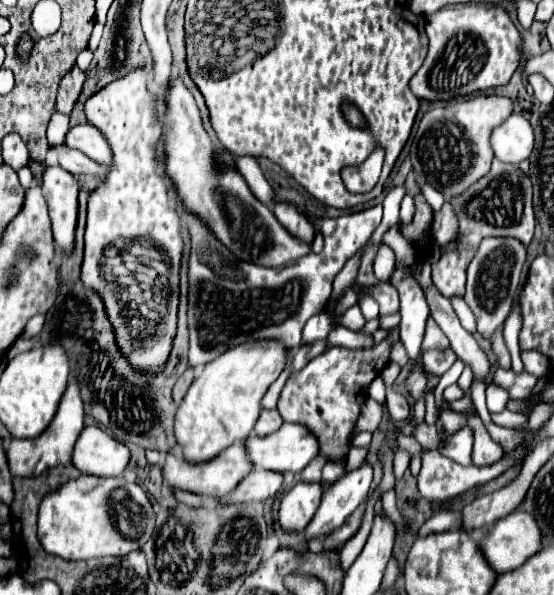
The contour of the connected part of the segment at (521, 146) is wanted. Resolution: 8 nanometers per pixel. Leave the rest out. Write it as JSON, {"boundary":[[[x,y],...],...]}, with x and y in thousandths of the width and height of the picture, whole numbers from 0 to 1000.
{"boundary":[[[926,190],[886,224],[886,244],[894,264],[926,277],[937,277],[958,261],[962,240],[966,240],[966,220],[958,207],[937,190]]]}

